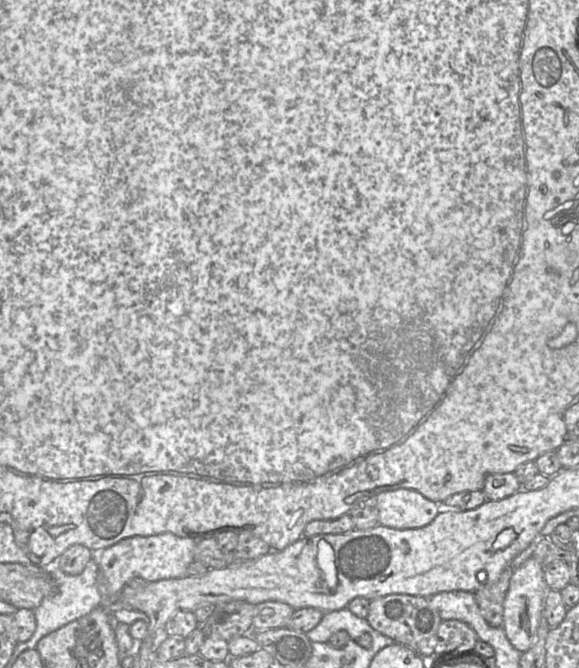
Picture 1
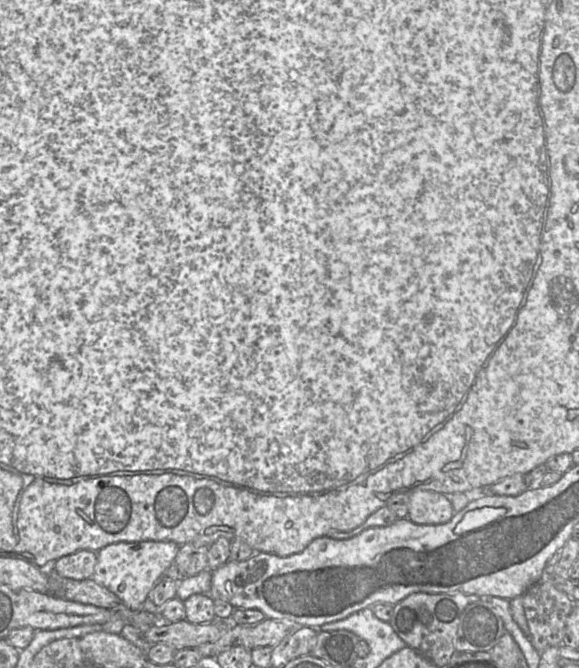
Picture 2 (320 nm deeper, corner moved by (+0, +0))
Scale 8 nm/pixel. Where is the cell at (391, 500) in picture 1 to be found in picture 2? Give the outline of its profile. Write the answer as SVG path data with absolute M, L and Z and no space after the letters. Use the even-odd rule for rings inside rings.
M430 490L409 492L407 518L416 524L443 524L454 515L450 497Z

